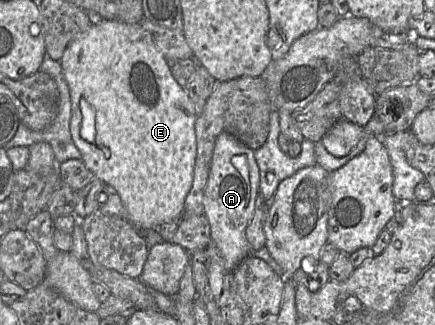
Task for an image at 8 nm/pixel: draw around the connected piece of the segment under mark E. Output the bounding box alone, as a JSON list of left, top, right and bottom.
[60,20,197,231]

